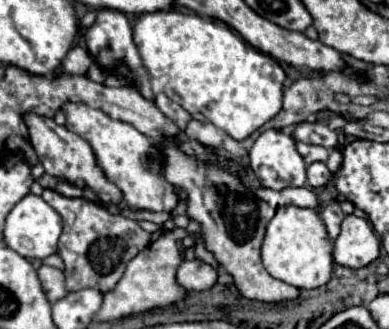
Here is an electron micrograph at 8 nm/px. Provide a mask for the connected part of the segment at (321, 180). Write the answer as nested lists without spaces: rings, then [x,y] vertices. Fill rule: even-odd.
[[[314,162],[308,166],[308,184],[312,188],[322,188],[330,178],[332,178],[332,174],[324,162]]]

